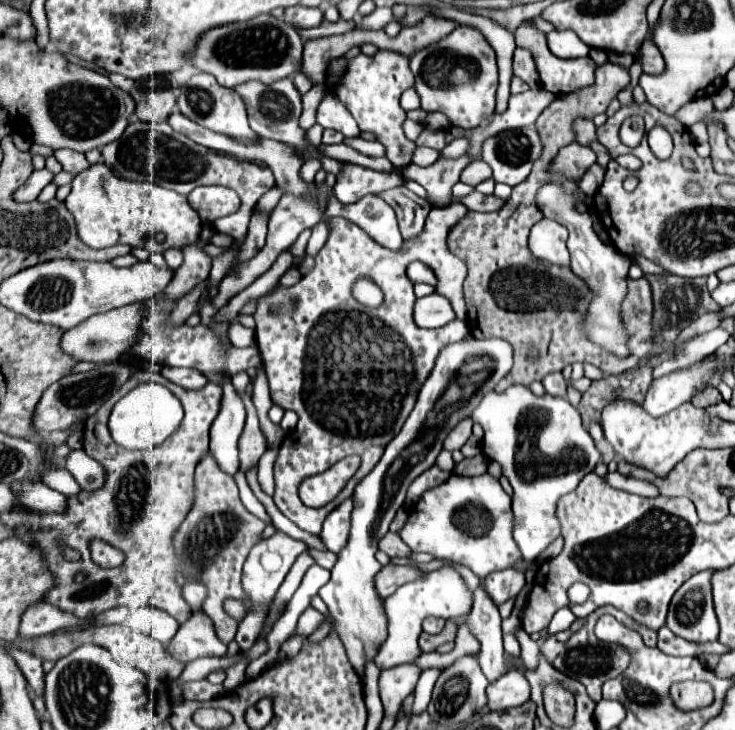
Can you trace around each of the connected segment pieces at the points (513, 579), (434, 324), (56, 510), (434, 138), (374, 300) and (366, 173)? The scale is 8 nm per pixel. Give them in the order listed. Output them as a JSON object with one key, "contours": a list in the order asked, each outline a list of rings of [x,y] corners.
{"contours":[[[[515,568],[499,570],[499,572],[489,574],[483,580],[483,586],[495,604],[503,604],[521,592],[521,588],[525,586],[525,574]]],[[[433,292],[415,302],[413,317],[421,328],[443,328],[447,322],[455,320],[455,312],[445,296]]],[[[21,480],[17,484],[11,484],[11,490],[15,492],[17,500],[37,512],[53,512],[53,514],[63,514],[67,508],[67,498],[55,490],[51,490],[43,482],[31,482],[31,480]]],[[[423,130],[417,144],[419,146],[429,146],[429,148],[435,148],[435,150],[443,150],[445,148],[445,134],[443,132],[427,132],[427,130]]],[[[359,278],[353,284],[353,298],[367,308],[377,308],[383,302],[383,292],[371,278]]],[[[341,162],[341,172],[337,174],[337,184],[333,192],[339,202],[351,204],[369,192],[383,192],[393,186],[401,186],[403,180],[403,176],[375,172],[351,162]]]]}

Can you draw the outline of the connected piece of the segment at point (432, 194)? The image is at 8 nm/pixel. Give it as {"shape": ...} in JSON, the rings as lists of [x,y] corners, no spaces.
{"shape":[[[461,156],[459,160],[439,158],[435,164],[427,166],[427,168],[409,164],[403,170],[403,176],[419,182],[427,190],[429,202],[435,208],[445,208],[451,204],[451,188],[459,182],[459,174],[469,162],[471,160],[467,156]]]}

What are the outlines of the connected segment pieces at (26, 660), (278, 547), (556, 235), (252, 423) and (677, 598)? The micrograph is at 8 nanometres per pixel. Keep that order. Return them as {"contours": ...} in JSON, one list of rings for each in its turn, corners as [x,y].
{"contours":[[[[9,648],[9,654],[11,654],[11,656],[15,658],[15,662],[19,664],[21,672],[25,674],[25,678],[27,678],[29,686],[33,688],[33,692],[35,692],[37,696],[43,696],[43,690],[45,690],[45,680],[43,680],[45,672],[43,672],[43,668],[41,668],[41,662],[43,662],[43,660],[37,660],[37,658],[29,656],[29,652],[25,652],[25,650],[15,650],[15,648]]],[[[279,531],[273,536],[261,540],[255,545],[245,561],[245,568],[243,568],[243,592],[247,594],[249,602],[251,602],[251,612],[245,616],[245,620],[239,624],[239,630],[237,630],[237,636],[235,636],[235,642],[239,644],[239,650],[249,650],[253,644],[255,644],[255,638],[259,636],[261,628],[263,628],[263,622],[271,610],[271,604],[275,600],[275,594],[279,590],[279,586],[283,584],[287,572],[291,570],[297,558],[302,552],[307,549],[307,544],[302,541],[295,540],[282,531]]],[[[549,218],[539,220],[531,228],[529,248],[541,260],[547,260],[559,266],[569,266],[569,252],[565,242],[567,242],[567,228]]],[[[241,392],[241,398],[243,398],[245,408],[247,408],[247,422],[245,422],[245,428],[243,428],[241,438],[239,438],[239,460],[241,460],[241,470],[247,472],[263,456],[265,436],[261,432],[257,412],[255,412],[251,398],[245,392]]],[[[703,570],[691,576],[681,588],[675,592],[669,614],[667,614],[667,626],[673,634],[691,640],[691,642],[713,642],[719,636],[719,622],[713,610],[713,594],[711,594],[711,576],[715,570]]]]}

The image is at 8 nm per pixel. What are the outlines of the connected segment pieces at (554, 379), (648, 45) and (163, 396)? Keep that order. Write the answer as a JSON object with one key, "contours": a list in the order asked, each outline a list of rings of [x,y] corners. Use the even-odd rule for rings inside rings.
{"contours":[[[[553,372],[549,376],[543,378],[543,386],[547,390],[547,394],[551,396],[565,396],[567,390],[565,390],[565,378],[561,372]]],[[[649,38],[643,40],[643,44],[641,44],[641,48],[637,50],[635,58],[641,60],[643,72],[647,72],[647,74],[661,74],[661,72],[663,72],[665,62],[663,62],[663,58],[661,58],[661,52],[657,50],[657,46],[655,46]]],[[[147,382],[133,388],[127,396],[123,396],[115,404],[109,418],[109,430],[113,440],[119,446],[125,446],[129,450],[143,450],[143,448],[153,448],[159,442],[164,442],[165,438],[179,427],[183,416],[181,402],[165,386]]]]}

